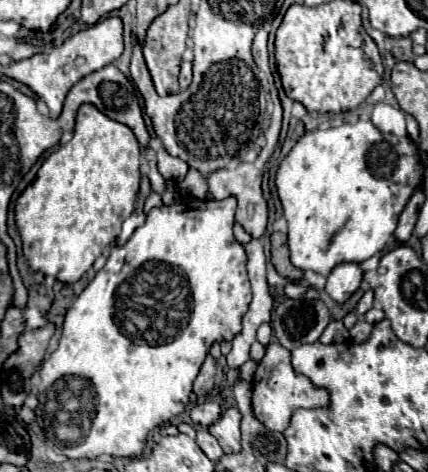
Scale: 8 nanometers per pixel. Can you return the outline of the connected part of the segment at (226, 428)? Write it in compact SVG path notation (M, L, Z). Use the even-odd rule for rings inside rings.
M231 407L209 427L209 433L219 441L221 449L225 453L239 453L241 451L239 423L241 423L241 415L235 407Z

